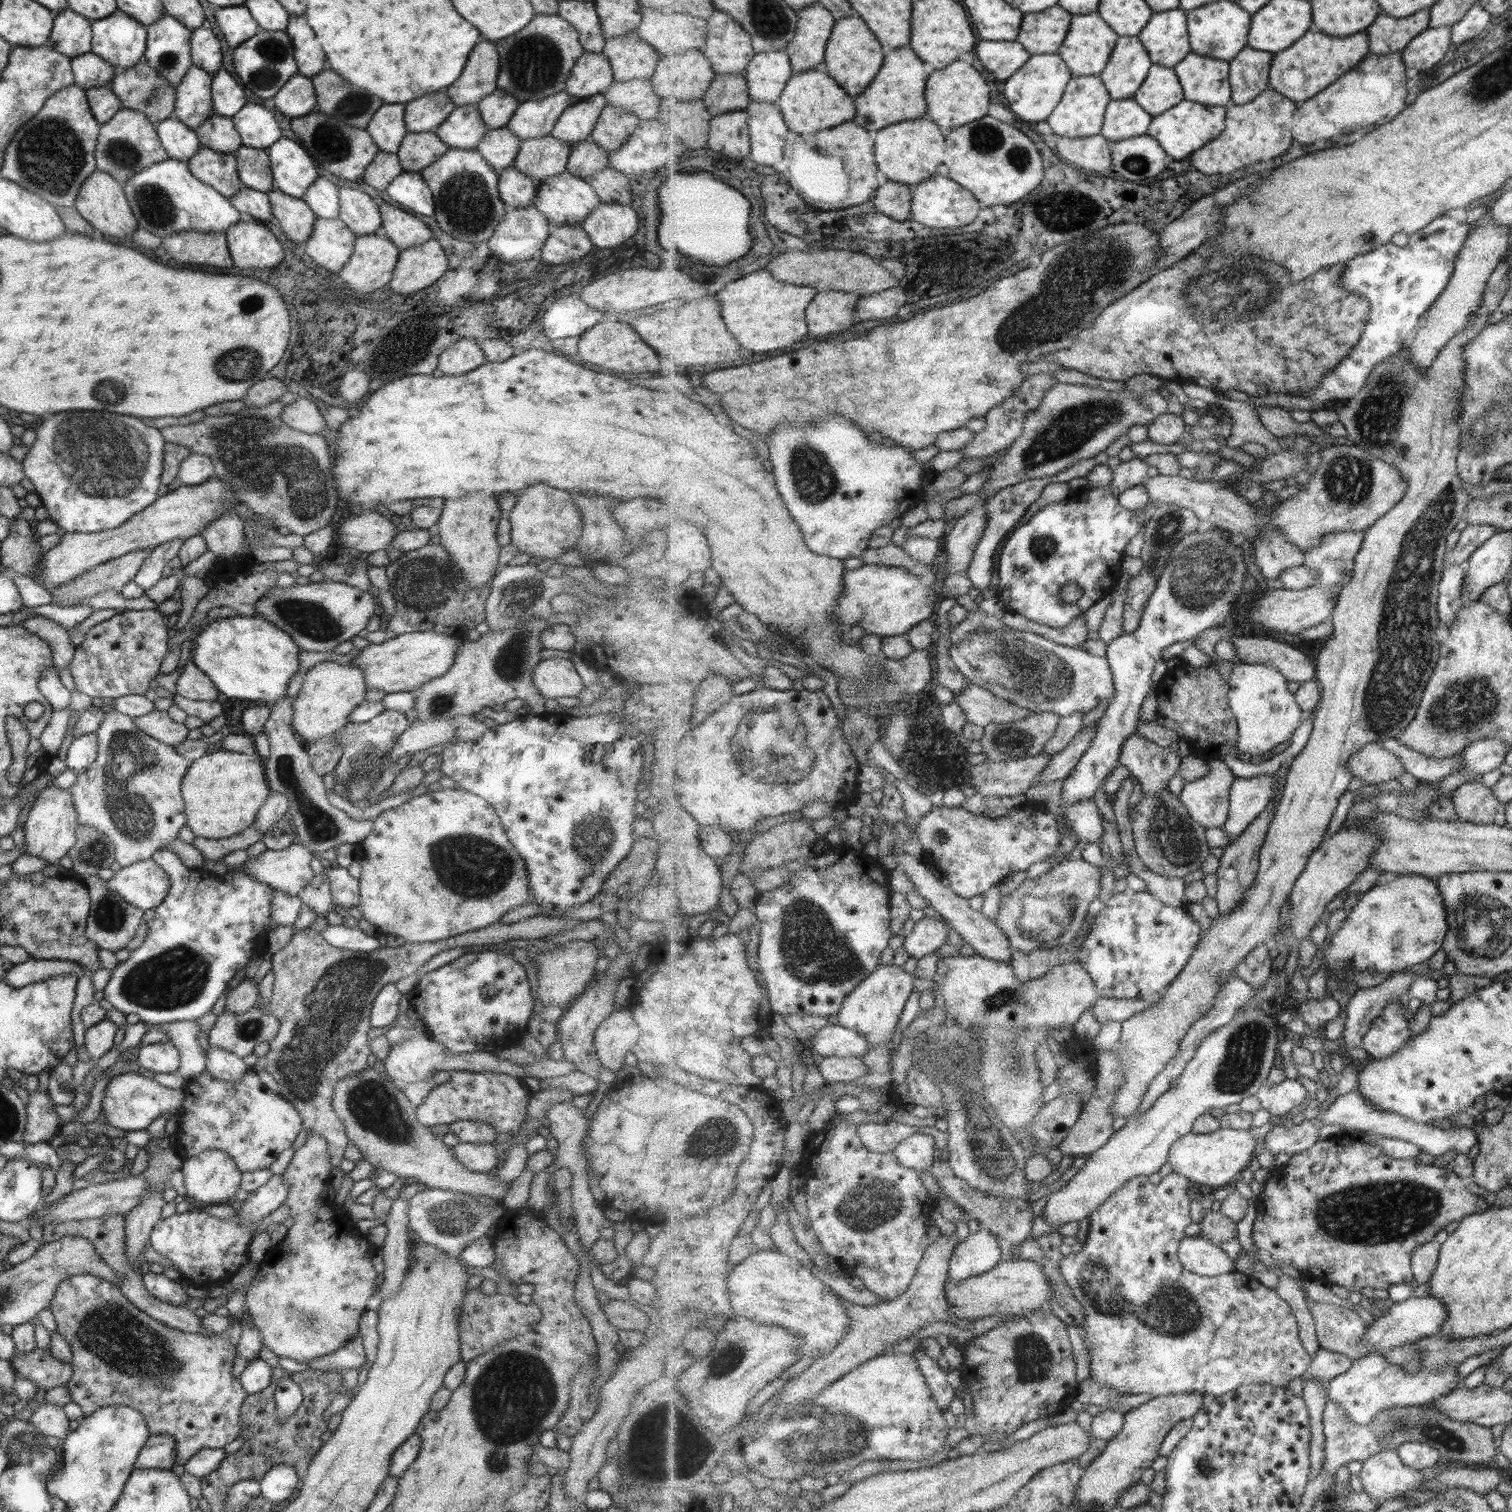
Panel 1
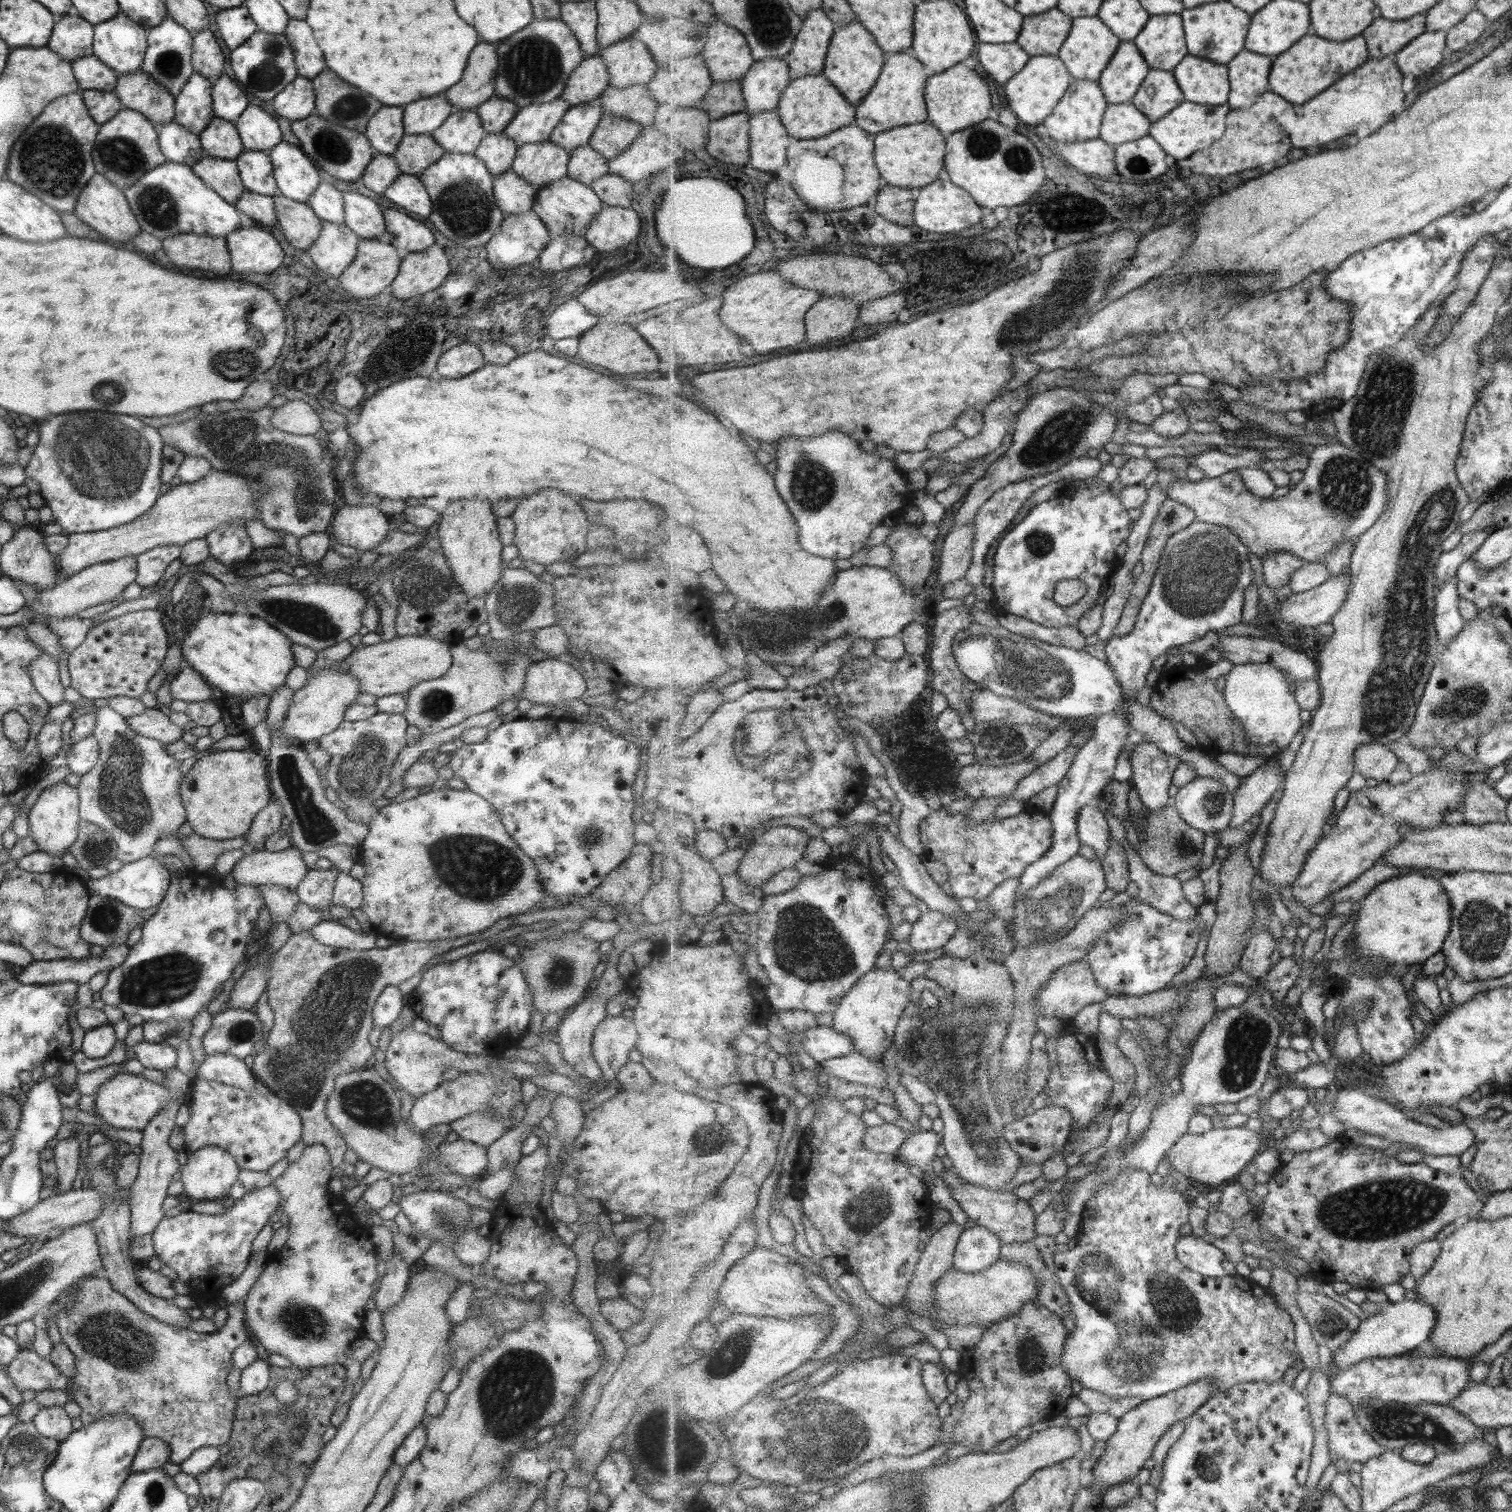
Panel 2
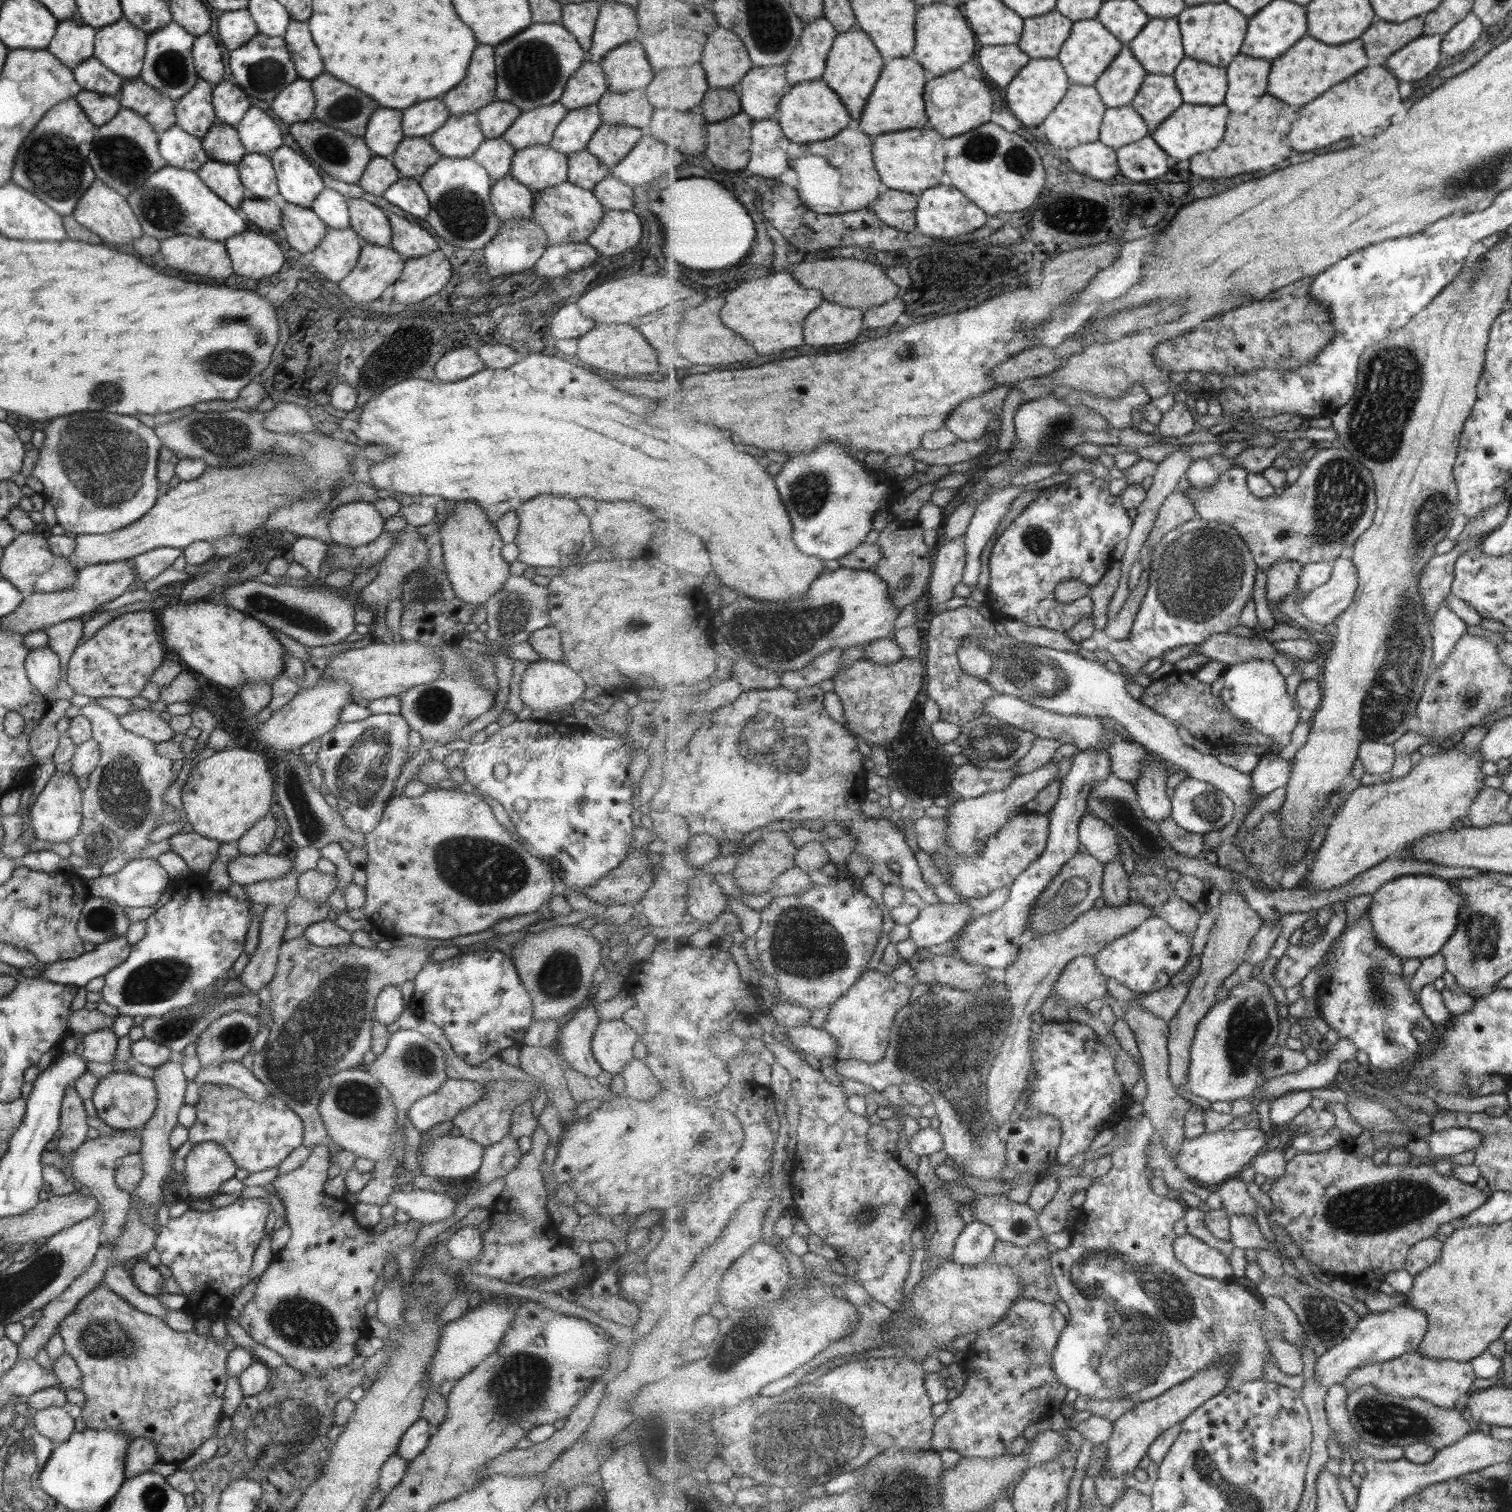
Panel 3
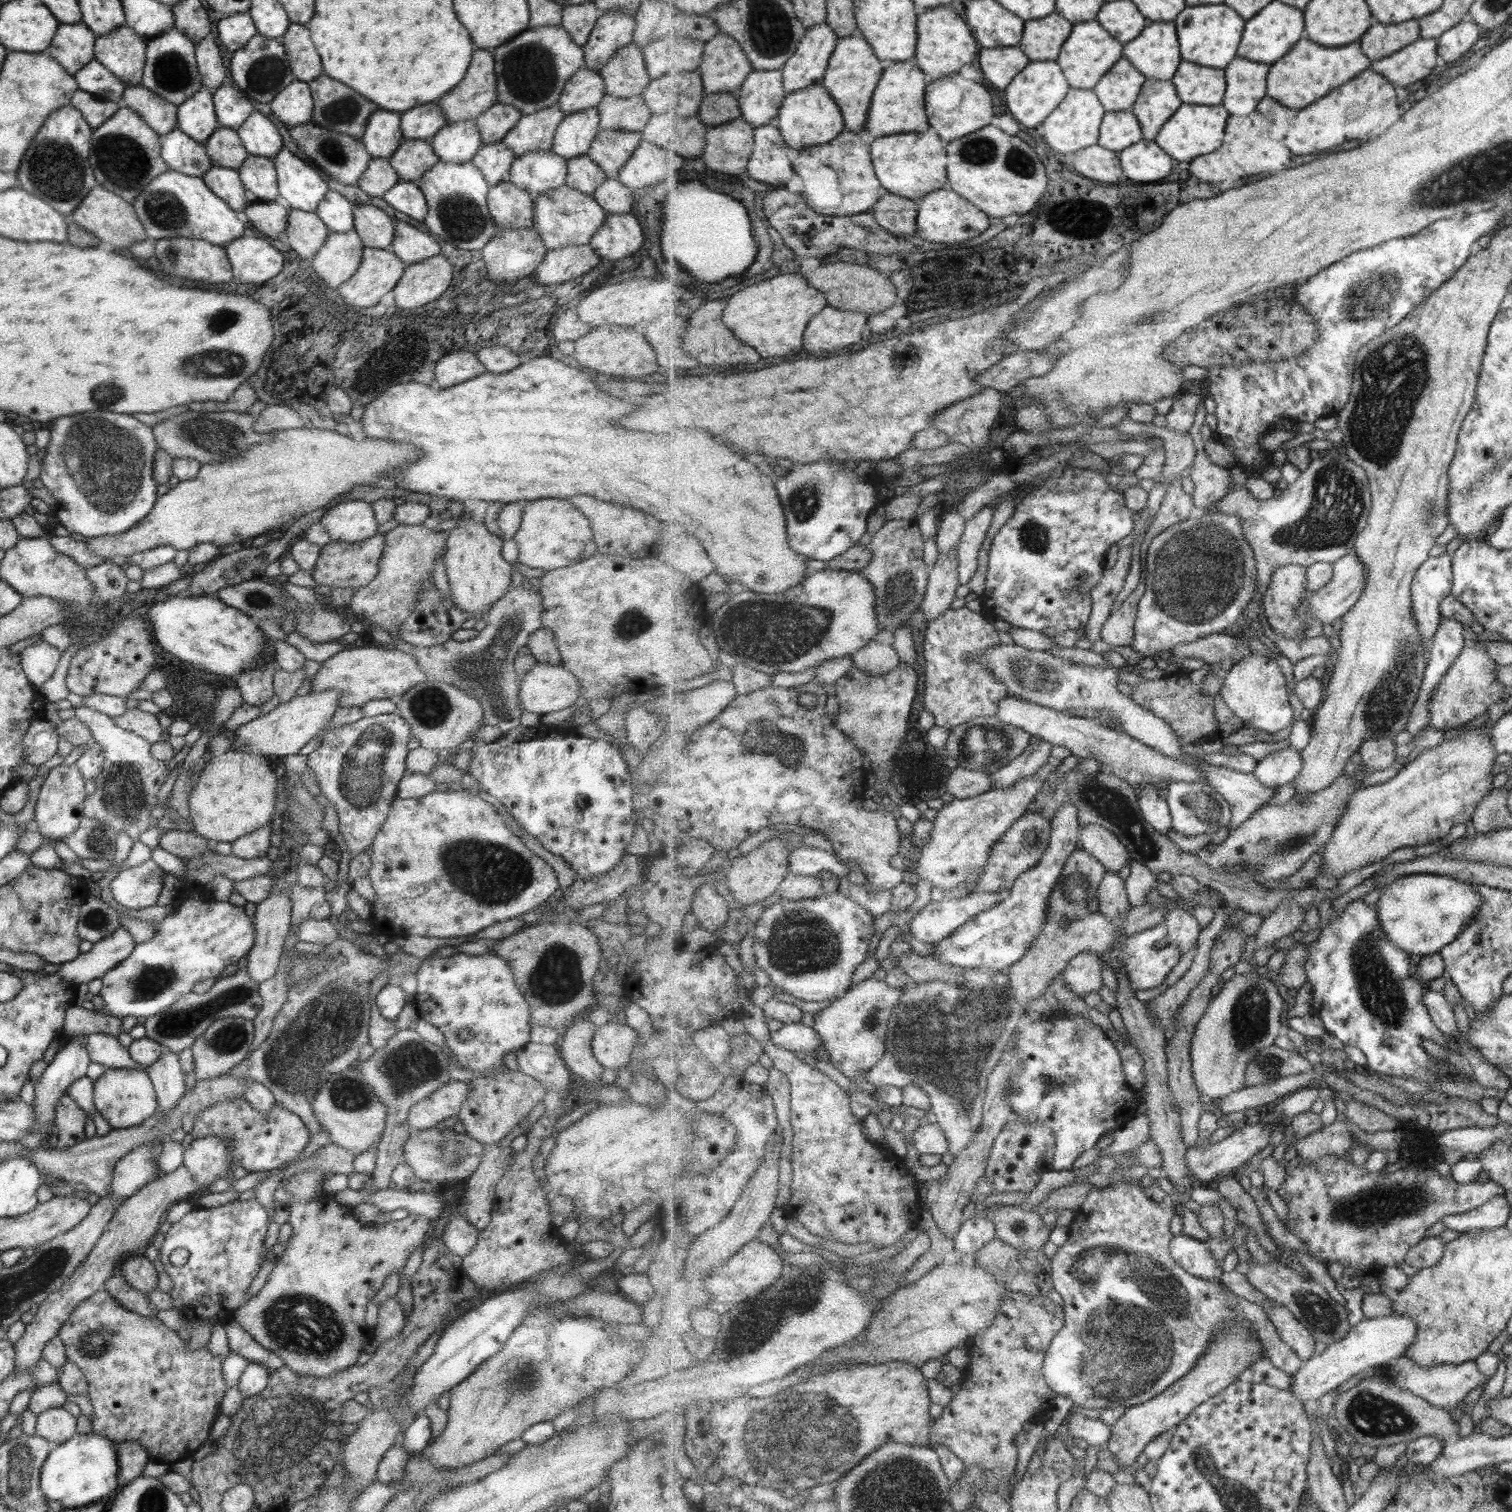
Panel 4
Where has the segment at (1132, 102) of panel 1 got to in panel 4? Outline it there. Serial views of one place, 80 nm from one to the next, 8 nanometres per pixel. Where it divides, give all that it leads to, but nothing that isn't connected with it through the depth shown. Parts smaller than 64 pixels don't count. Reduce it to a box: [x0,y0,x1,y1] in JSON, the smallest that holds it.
[1100,110,1144,153]

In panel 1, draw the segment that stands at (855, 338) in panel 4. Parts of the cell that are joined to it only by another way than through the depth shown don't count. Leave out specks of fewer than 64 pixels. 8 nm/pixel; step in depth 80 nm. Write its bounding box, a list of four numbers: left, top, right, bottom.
[806,290,860,338]

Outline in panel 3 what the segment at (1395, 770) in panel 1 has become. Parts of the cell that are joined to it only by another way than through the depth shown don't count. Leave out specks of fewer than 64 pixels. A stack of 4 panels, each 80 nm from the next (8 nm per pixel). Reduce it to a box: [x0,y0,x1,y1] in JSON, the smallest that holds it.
[1359,741,1396,777]

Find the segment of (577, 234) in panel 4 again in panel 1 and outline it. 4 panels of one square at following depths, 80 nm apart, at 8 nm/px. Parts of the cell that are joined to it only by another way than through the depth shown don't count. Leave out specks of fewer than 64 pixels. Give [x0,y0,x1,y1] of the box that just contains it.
[532,171,600,227]

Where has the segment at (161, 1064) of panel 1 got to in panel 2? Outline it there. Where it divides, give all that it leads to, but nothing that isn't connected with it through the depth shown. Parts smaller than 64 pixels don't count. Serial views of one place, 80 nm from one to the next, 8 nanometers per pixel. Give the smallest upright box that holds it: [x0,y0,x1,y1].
[129,1040,179,1072]

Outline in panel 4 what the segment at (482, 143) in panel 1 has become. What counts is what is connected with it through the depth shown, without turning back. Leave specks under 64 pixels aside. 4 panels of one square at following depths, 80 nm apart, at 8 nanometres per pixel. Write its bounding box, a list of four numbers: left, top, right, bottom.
[470,142,516,187]

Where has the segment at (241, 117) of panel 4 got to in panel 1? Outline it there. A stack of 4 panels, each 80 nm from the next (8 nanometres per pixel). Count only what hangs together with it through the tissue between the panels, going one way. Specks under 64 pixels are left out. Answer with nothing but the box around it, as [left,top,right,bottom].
[210,68,245,118]

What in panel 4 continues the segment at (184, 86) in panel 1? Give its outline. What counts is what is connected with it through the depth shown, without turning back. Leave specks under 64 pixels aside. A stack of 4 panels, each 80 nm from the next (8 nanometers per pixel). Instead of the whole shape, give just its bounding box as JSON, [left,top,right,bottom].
[176,86,219,142]

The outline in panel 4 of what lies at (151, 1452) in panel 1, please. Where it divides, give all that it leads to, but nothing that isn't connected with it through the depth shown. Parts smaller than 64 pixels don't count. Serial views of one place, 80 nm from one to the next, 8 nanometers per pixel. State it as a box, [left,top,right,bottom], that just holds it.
[114,1441,151,1486]

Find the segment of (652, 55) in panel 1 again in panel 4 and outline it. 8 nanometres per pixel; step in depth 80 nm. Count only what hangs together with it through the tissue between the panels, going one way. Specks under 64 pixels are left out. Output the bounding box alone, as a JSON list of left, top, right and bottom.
[598,42,650,98]

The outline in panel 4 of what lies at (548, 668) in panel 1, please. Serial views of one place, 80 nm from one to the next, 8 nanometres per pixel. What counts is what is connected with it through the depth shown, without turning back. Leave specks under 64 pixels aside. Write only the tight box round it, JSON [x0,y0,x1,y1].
[518,663,580,718]

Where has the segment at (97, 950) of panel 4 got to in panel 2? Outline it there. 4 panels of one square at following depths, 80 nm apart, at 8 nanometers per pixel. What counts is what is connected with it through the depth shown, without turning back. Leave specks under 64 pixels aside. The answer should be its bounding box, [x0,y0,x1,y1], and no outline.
[14,945,128,986]

